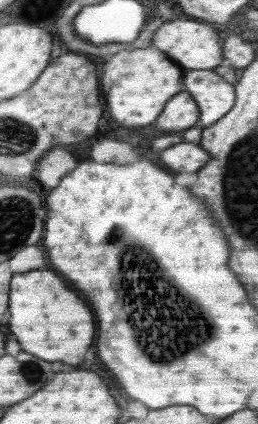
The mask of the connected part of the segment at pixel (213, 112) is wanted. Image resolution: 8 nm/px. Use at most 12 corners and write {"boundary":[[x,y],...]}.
{"boundary":[[213,69],[189,71],[195,126],[215,124],[235,105],[234,86]]}

